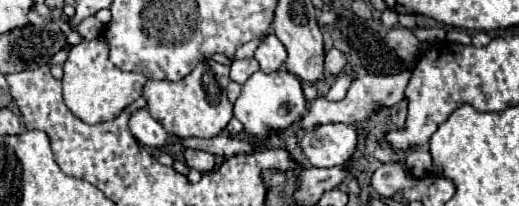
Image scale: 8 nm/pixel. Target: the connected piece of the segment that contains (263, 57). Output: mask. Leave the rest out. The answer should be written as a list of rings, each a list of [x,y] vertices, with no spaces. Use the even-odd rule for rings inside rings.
[[[268,34],[262,40],[262,44],[258,46],[254,58],[260,64],[260,70],[270,74],[270,72],[280,70],[280,66],[284,64],[284,60],[286,60],[286,48],[282,46],[282,42],[274,34]]]

